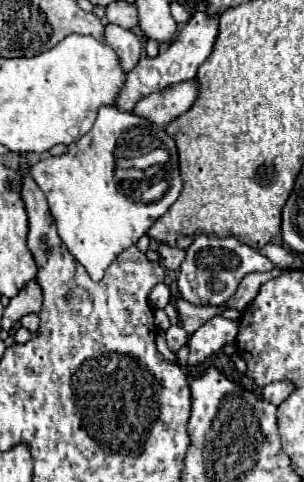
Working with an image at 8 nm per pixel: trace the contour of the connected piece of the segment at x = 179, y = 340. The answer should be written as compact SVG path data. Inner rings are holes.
M171 325L167 329L167 345L171 351L179 351L187 343L187 333L181 325Z

